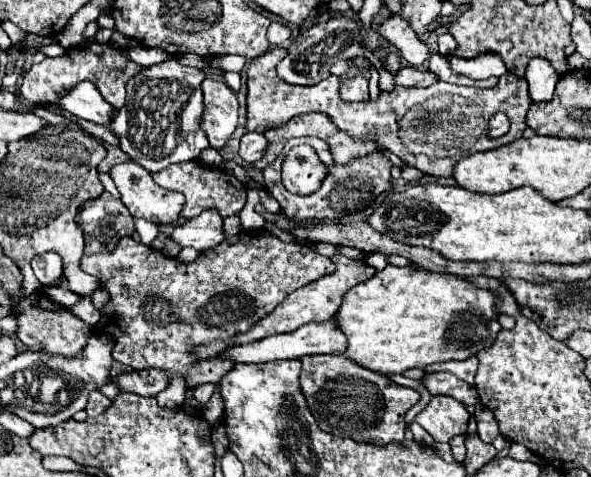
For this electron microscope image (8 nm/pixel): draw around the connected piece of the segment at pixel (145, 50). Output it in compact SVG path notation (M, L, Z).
M136 45L132 49L126 49L124 51L128 59L136 61L136 63L142 63L142 65L156 65L164 59L172 59L174 55L168 55L166 51L160 51L160 47L144 47L144 45Z

